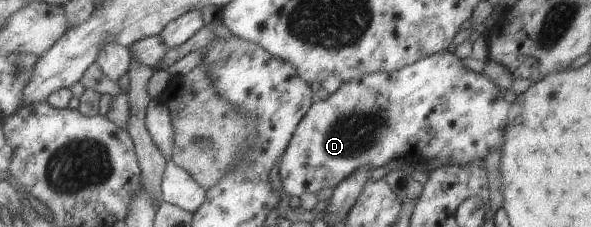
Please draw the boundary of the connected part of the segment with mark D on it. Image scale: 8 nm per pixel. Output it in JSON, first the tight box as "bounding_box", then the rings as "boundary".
{"bounding_box":[278,50,510,197],"boundary":[[[446,50],[395,71],[363,74],[343,82],[325,99],[313,101],[295,126],[278,163],[281,187],[289,197],[315,194],[326,187],[334,188],[359,168],[370,171],[385,166],[391,159],[405,159],[412,150],[416,150],[422,160],[439,159],[458,166],[473,165],[473,161],[484,160],[504,142],[510,103],[501,97],[499,90],[483,72],[471,71],[455,54]]]}

